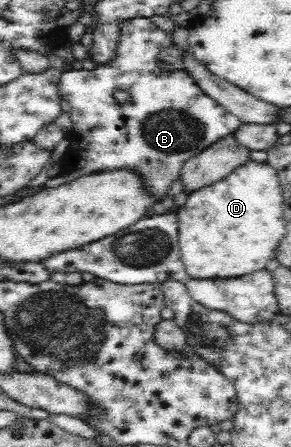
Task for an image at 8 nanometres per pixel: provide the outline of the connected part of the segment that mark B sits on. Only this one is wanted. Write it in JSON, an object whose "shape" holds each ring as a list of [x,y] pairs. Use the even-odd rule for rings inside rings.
{"shape":[[[150,18],[124,20],[120,23],[120,39],[114,59],[104,65],[96,65],[92,70],[68,70],[62,73],[59,94],[61,99],[66,99],[72,106],[68,113],[72,129],[62,149],[65,157],[63,170],[57,176],[49,178],[44,188],[59,187],[90,173],[128,167],[138,173],[148,194],[159,202],[169,195],[172,183],[179,177],[184,162],[202,154],[202,151],[220,139],[233,135],[241,127],[237,117],[206,95],[183,67],[180,70],[163,70],[156,64],[160,50],[171,45],[172,41],[172,34],[160,30]],[[117,89],[128,93],[124,104],[120,104],[112,96]]]}

